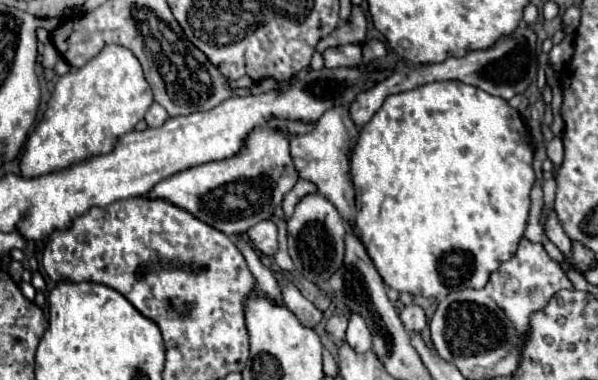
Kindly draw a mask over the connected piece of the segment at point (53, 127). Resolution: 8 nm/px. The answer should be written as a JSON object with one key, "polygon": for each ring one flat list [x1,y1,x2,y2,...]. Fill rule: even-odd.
{"polygon":[[106,45,102,51,92,57,84,67,70,71,62,75,54,87,54,93,48,101,48,109,44,111,42,121,36,125,34,133,30,135,22,159,20,159,20,169,24,177,40,177,46,173,62,171,70,165,82,163,90,157,96,155,106,155,114,149,118,137,126,135,136,127,138,121,144,119,148,107,154,103,152,89,144,77,140,61,134,57,134,53,122,45]]}

